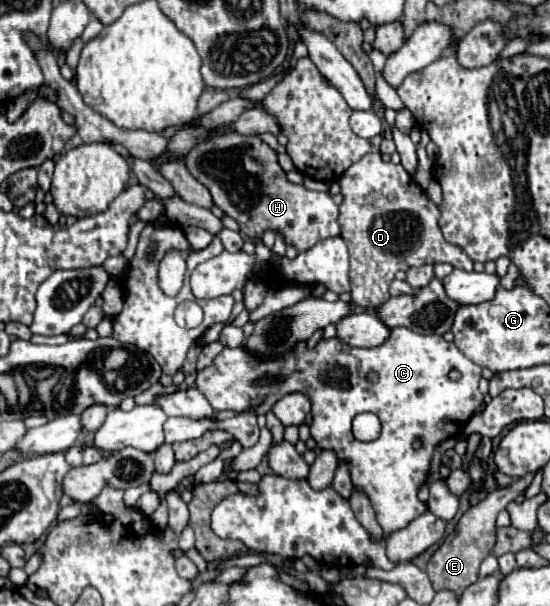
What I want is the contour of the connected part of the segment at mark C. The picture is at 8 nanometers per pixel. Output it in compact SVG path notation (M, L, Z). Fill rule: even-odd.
M394 328L390 338L378 348L354 348L338 338L320 340L314 348L308 348L306 342L298 342L286 356L276 360L262 360L246 352L244 346L228 348L214 358L214 362L198 372L196 388L210 400L214 410L234 410L234 412L254 412L266 414L282 394L302 392L310 396L312 404L312 438L320 450L334 450L338 462L346 462L350 468L350 478L354 488L362 488L374 504L376 520L382 526L384 534L392 534L404 528L408 522L426 512L426 504L418 500L418 488L426 482L430 474L430 462L438 442L444 442L464 430L472 414L482 406L484 396L478 390L482 378L482 368L468 360L452 342L446 342L442 336L416 334L410 328ZM458 368L462 378L452 382L448 372ZM372 412L380 418L382 430L380 436L372 442L360 442L352 436L352 420L356 414ZM422 438L422 448L414 450L412 440Z

